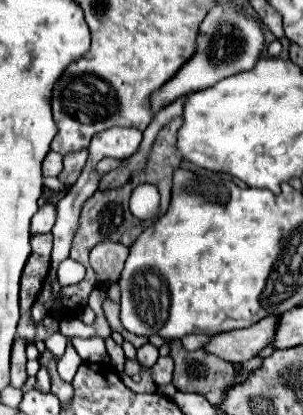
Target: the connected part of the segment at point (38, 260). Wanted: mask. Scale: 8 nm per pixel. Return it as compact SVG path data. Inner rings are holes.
M52 233L46 235L32 235L32 255L26 261L22 281L20 281L20 323L18 335L24 339L34 337L36 323L30 319L30 307L36 301L42 281L48 277L50 269L50 251L52 251Z

